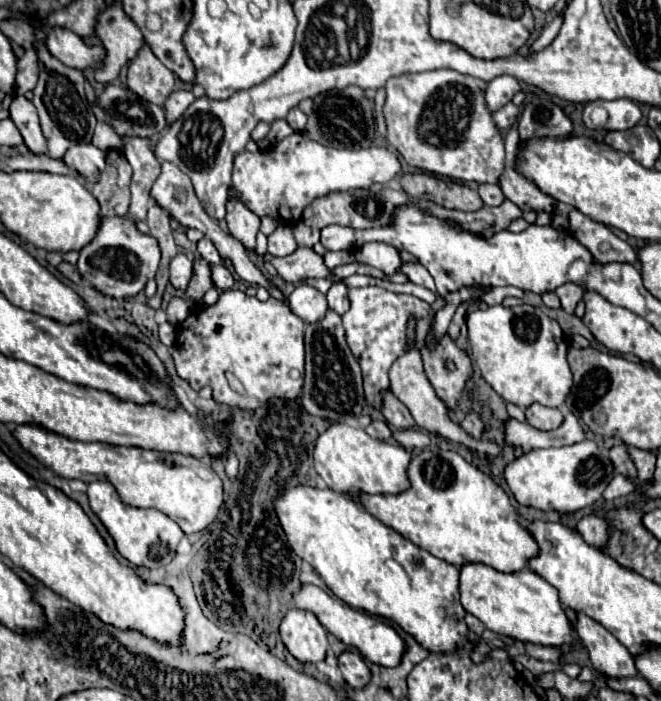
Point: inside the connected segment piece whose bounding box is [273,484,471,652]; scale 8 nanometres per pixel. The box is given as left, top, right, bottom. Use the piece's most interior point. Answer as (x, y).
(369, 566)

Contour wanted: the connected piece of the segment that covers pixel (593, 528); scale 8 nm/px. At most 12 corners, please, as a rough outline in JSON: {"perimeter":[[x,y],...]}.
{"perimeter":[[583,516],[577,532],[593,548],[607,542],[607,522]]}

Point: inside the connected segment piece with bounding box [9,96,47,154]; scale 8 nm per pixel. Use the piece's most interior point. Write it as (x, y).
(23, 113)

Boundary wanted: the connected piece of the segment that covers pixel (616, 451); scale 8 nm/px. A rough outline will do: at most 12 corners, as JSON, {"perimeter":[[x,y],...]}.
{"perimeter":[[623,442],[609,450],[619,474],[637,478],[635,464]]}

